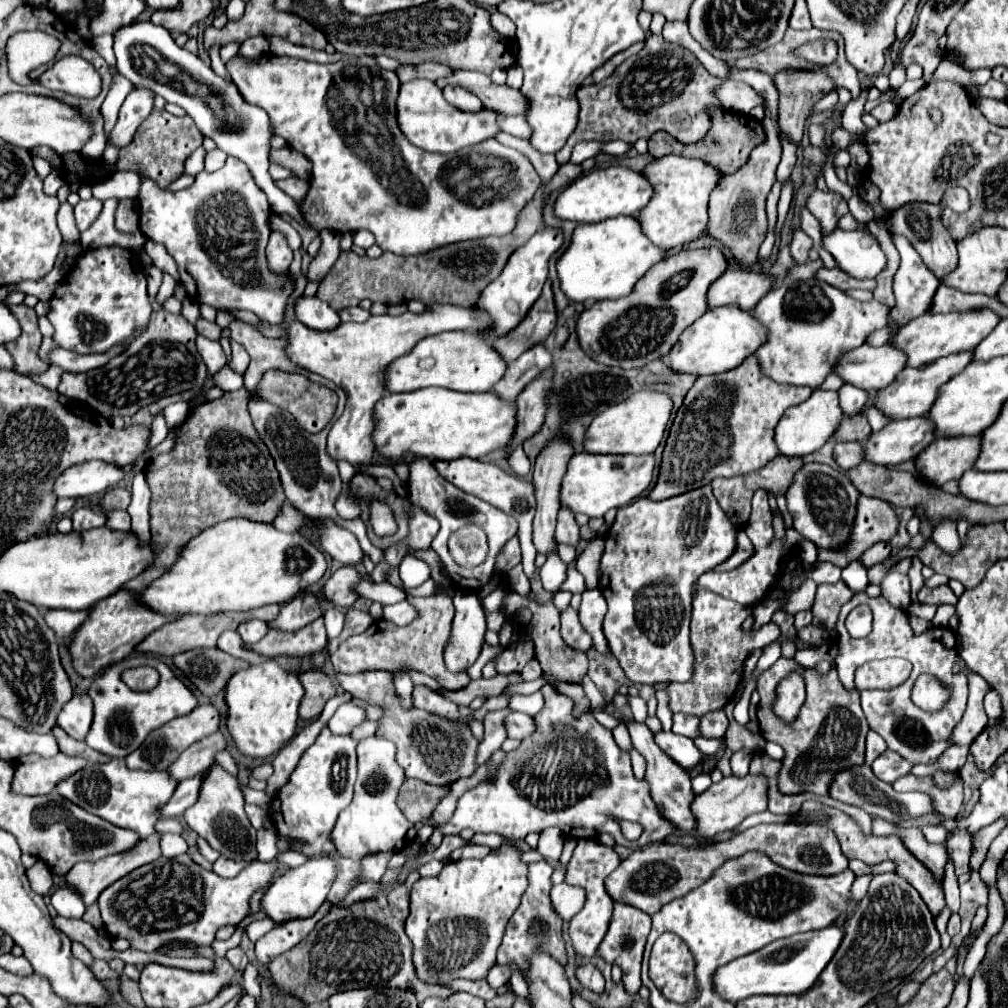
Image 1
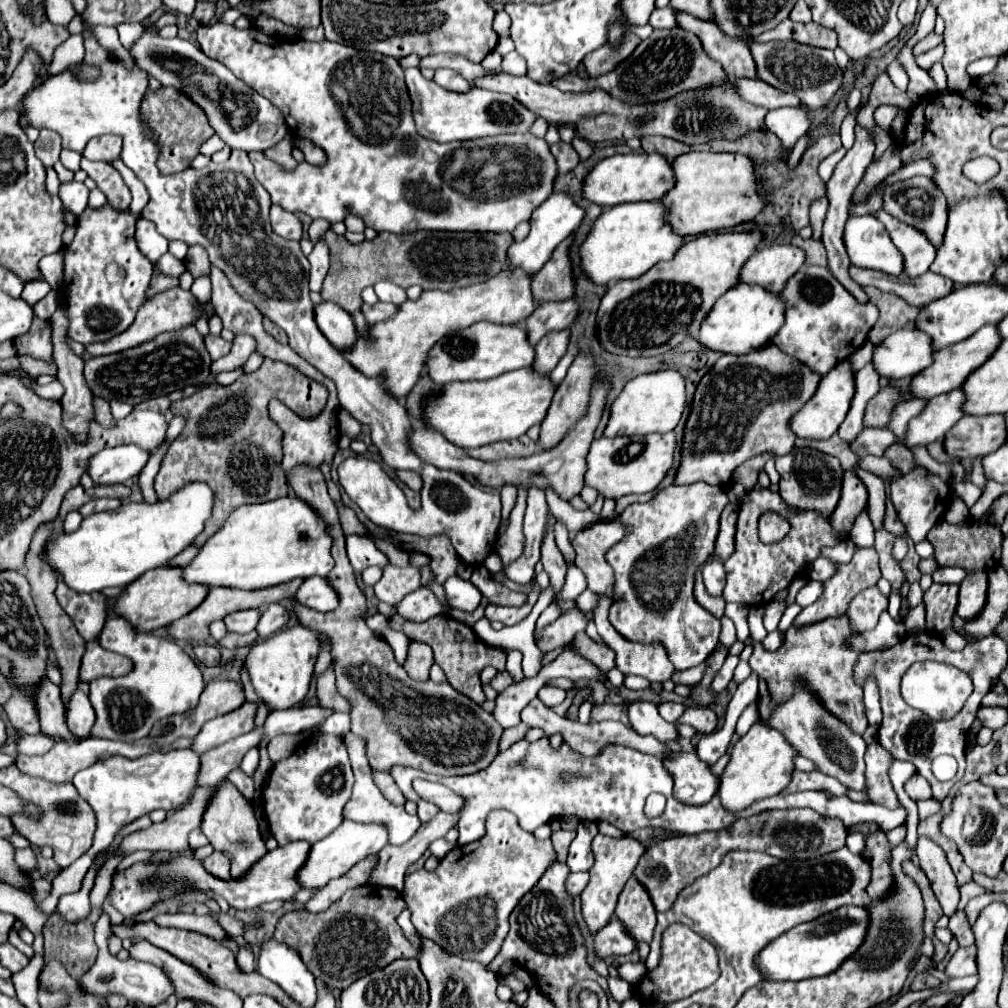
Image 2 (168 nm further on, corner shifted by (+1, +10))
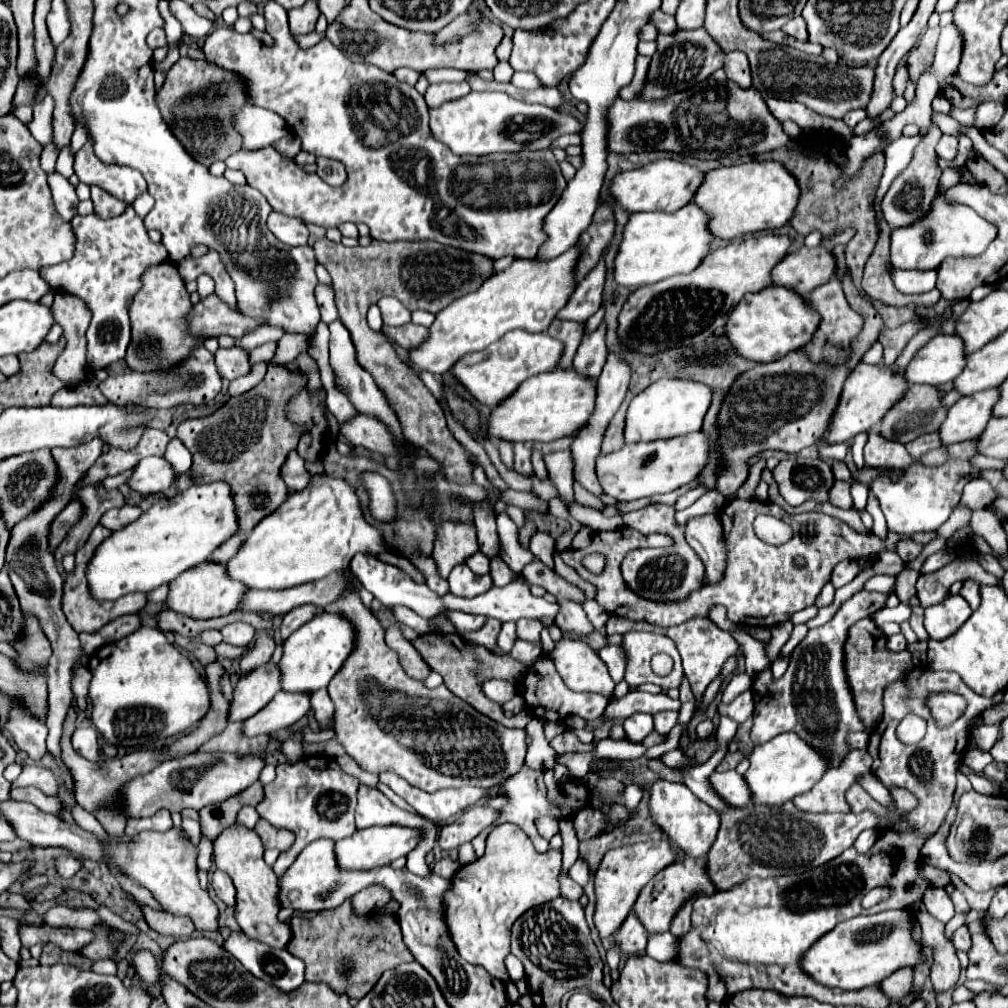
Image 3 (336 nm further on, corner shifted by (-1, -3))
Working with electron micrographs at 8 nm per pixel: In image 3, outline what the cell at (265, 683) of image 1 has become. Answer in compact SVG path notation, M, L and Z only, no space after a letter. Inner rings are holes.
M332 612L316 614L310 622L302 624L286 642L284 654L278 662L282 672L282 690L288 692L316 692L318 688L326 688L332 676L342 668L348 654L354 652L356 646L356 630L354 624Z

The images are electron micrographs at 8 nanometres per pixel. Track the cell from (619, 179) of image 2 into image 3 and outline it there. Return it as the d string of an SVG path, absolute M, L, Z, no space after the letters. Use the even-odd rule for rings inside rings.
M656 160L646 166L622 172L614 178L610 194L630 212L676 212L694 200L698 186L702 186L704 174L680 160Z

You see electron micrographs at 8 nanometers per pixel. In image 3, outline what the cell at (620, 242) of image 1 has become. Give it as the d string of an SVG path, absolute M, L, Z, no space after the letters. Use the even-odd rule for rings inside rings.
M688 204L674 214L654 214L638 212L630 216L630 222L624 228L624 238L620 252L616 256L614 276L622 286L646 286L660 282L676 274L688 274L700 266L702 258L712 250L714 234L708 232L710 214L700 206Z

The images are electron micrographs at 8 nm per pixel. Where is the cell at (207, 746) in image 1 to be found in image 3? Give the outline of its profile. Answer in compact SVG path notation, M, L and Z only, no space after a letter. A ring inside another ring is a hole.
M280 690L266 708L262 708L252 718L244 720L244 734L272 734L274 730L292 726L302 720L310 712L310 708L310 694L288 694Z

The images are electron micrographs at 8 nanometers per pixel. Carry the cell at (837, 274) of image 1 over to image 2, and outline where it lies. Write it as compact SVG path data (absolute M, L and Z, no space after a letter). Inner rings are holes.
M850 265L848 269L850 277L866 287L872 285L880 291L888 291L888 293L896 293L902 299L906 299L910 305L914 307L922 307L928 305L940 297L946 297L948 293L954 291L954 283L948 281L946 277L940 277L936 273L924 273L922 277L916 279L908 279L908 277L892 277L886 275L882 271L872 271L872 269L860 269Z

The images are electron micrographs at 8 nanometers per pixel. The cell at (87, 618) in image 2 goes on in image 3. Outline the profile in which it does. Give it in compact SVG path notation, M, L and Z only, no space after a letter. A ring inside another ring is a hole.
M94 526L94 530L90 532L90 538L88 542L76 552L76 570L66 574L66 582L64 582L64 598L62 598L62 604L64 604L64 614L70 622L70 626L76 630L76 632L96 632L100 630L104 624L108 624L110 620L116 620L118 616L124 616L124 614L134 614L134 612L140 612L146 604L148 604L148 594L126 594L118 600L110 600L110 602L96 602L94 596L90 594L88 590L88 582L86 582L86 566L90 562L90 558L94 556L94 550L112 534L112 530L106 530L104 526Z

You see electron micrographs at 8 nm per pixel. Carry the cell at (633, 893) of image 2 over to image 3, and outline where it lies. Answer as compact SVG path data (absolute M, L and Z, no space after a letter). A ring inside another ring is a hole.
M702 854L700 858L688 858L686 856L682 862L676 862L676 864L670 864L668 868L664 868L656 878L652 878L642 888L642 892L634 904L634 912L650 934L666 932L670 928L670 922L674 920L674 914L678 914L678 910L690 898L710 896L714 892L716 892L716 888L712 886L710 876L706 874L706 854Z

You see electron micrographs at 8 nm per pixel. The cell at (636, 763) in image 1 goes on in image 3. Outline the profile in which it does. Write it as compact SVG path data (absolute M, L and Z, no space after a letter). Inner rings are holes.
M610 644L610 646L604 646L604 648L598 652L598 656L600 656L602 662L606 664L606 668L608 668L608 672L610 672L610 676L616 684L624 679L628 654L626 654L626 650L624 650L620 644L618 644L618 646L612 646L612 644Z

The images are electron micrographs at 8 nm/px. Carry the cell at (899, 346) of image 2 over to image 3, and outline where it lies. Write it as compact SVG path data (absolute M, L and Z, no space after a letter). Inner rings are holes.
M940 334L932 338L906 366L906 378L910 384L944 386L954 382L966 366L966 350L962 338L956 334Z

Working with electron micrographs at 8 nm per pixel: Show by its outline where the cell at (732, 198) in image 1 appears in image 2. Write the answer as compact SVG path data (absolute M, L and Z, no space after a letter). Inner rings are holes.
M676 13L676 17L682 29L688 29L702 41L704 51L724 67L730 79L756 77L756 63L744 39L726 37L712 21L702 21L688 13Z

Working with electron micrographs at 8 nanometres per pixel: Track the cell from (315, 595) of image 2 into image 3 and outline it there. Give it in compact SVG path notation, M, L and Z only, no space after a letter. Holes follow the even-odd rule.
M298 606L298 608L290 610L282 618L282 624L280 624L280 636L282 636L282 640L286 640L296 628L300 628L304 622L308 622L314 614L320 614L320 608L314 608L314 606Z

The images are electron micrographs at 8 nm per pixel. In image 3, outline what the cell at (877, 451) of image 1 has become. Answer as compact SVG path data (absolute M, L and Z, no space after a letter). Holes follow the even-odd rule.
M998 388L982 390L960 398L948 412L948 418L940 426L944 444L956 444L964 440L976 440L992 418L994 402L998 402Z

